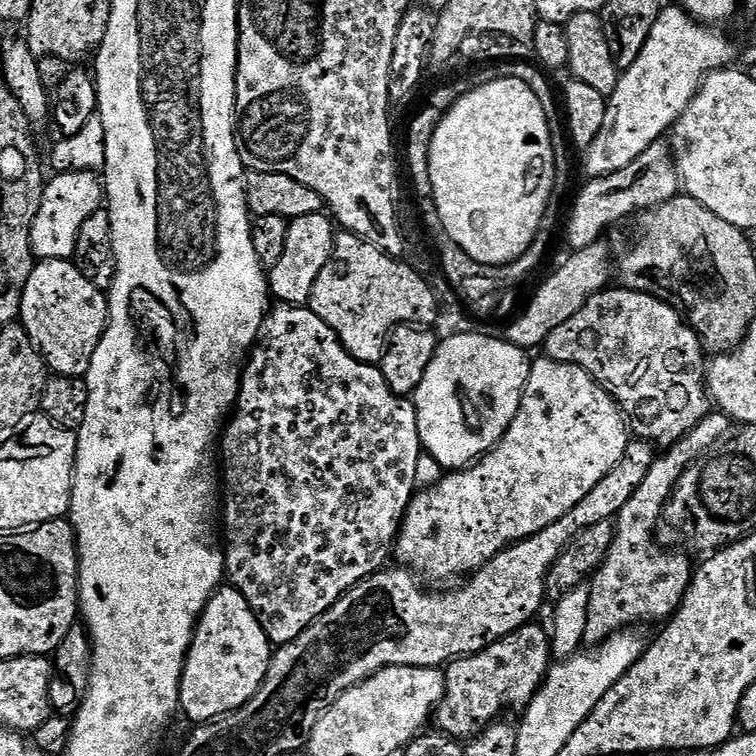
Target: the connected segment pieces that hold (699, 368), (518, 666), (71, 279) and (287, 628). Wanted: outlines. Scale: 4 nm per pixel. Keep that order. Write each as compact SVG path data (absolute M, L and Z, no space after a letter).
M609 286L603 292L596 292L585 300L582 310L574 314L574 318L562 322L562 326L550 333L542 348L548 351L545 352L547 359L573 364L589 372L619 404L631 435L637 440L647 440L657 449L677 444L709 414L706 349L700 343L700 335L668 300L660 300L650 292L636 292L623 286Z
M540 622L523 624L514 634L494 642L489 648L475 652L473 656L461 656L453 660L443 669L444 674L444 699L436 707L434 724L441 733L453 738L471 738L478 735L483 728L488 727L503 714L507 708L523 709L534 697L540 685L548 677L548 669L553 663L552 641L547 627Z
M42 260L30 274L30 282L26 282L18 320L32 345L40 351L49 373L84 378L90 370L94 350L98 350L98 342L104 337L108 325L108 297L105 289L94 286L94 282L90 282L90 278L86 278L86 274L82 274L72 260Z
M277 303L264 317L260 338L243 365L240 397L223 429L218 448L222 453L222 540L227 579L254 610L262 630L268 635L269 644L288 644L298 638L298 634L305 632L319 616L326 614L326 610L330 610L330 606L334 606L334 602L338 602L353 586L372 573L381 571L389 563L388 556L390 560L396 537L400 535L400 523L404 521L410 502L418 491L416 471L422 445L415 403L393 393L377 365L355 360L344 349L334 330L330 330L330 326L326 326L326 322L322 322L312 308Z

